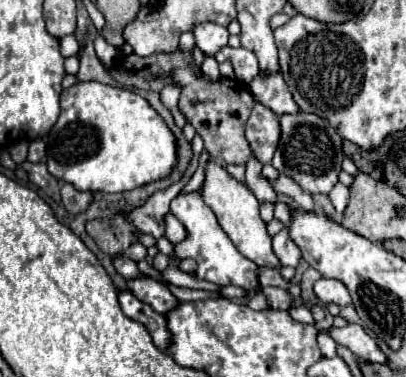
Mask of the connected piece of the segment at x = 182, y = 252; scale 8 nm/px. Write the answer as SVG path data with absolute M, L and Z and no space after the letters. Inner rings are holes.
M199 191L179 193L173 203L175 203L175 207L171 213L189 229L189 237L185 239L185 245L175 245L175 257L177 259L195 259L197 261L197 271L195 271L197 279L205 279L205 281L211 281L217 285L237 285L247 291L251 291L251 289L257 291L259 289L257 265L239 253L239 249L233 245L233 241L227 237L227 233L217 223L217 217L211 211L211 207L207 207L203 203L201 193Z

